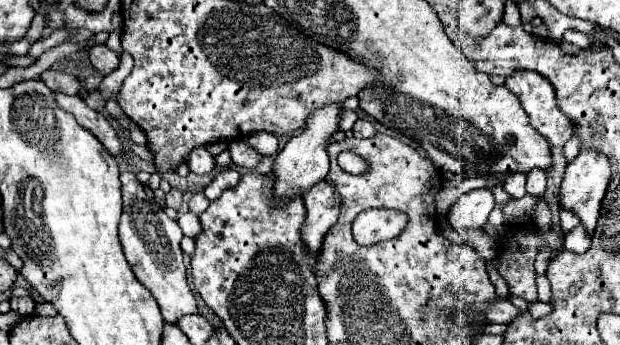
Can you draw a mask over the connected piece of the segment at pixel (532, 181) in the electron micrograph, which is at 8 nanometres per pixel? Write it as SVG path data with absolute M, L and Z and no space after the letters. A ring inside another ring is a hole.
M531 171L527 175L527 193L541 197L545 193L545 171Z

